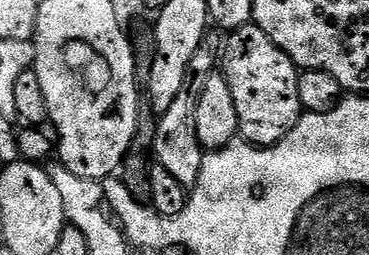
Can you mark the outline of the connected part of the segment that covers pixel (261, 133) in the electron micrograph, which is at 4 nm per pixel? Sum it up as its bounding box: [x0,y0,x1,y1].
[222,24,302,146]

